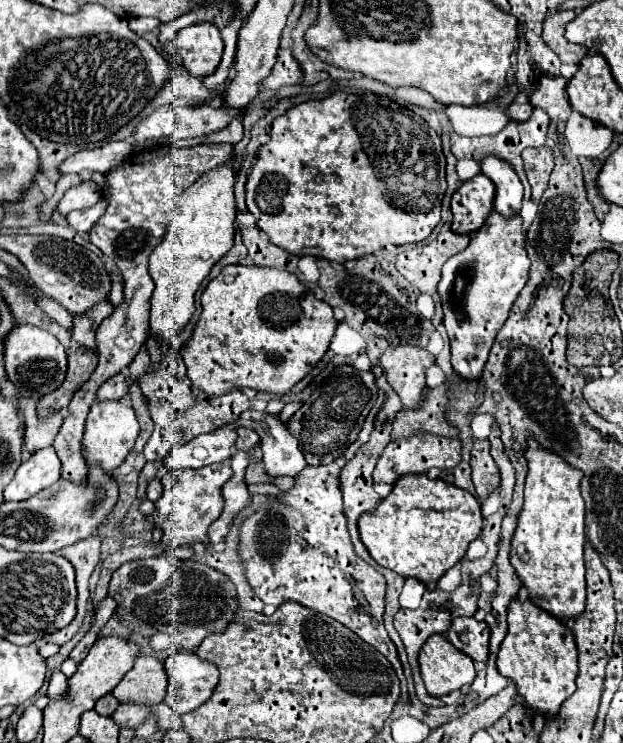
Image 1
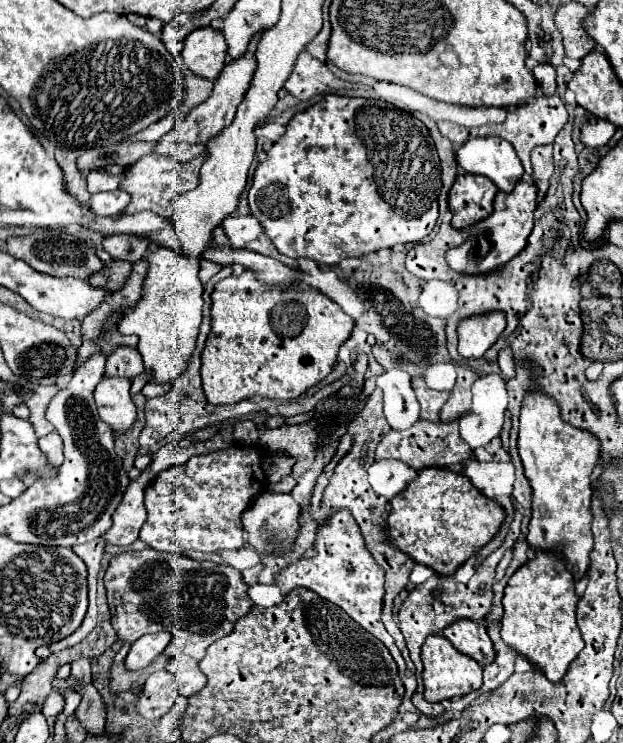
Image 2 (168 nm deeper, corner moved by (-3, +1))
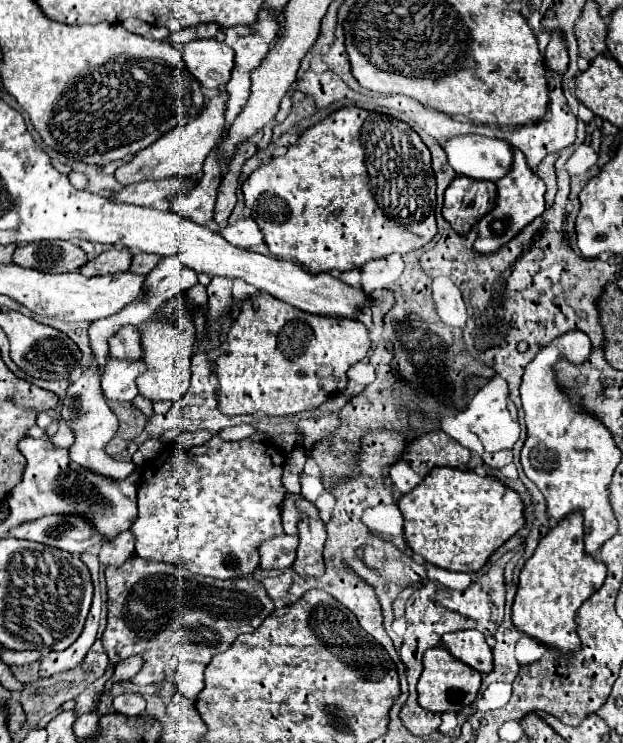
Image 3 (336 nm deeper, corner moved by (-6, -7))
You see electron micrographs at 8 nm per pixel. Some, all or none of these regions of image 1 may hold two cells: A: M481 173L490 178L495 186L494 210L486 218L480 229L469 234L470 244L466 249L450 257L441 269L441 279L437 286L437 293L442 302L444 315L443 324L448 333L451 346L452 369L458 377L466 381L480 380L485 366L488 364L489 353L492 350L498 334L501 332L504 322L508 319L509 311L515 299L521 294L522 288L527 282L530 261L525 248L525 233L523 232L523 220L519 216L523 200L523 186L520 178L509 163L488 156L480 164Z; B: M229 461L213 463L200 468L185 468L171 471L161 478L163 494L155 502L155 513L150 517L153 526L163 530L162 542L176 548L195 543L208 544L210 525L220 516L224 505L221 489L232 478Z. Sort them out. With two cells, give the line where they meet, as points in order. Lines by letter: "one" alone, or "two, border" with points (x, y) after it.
A: two, border (494, 210), (506, 219), (515, 215), (518, 216)
B: one

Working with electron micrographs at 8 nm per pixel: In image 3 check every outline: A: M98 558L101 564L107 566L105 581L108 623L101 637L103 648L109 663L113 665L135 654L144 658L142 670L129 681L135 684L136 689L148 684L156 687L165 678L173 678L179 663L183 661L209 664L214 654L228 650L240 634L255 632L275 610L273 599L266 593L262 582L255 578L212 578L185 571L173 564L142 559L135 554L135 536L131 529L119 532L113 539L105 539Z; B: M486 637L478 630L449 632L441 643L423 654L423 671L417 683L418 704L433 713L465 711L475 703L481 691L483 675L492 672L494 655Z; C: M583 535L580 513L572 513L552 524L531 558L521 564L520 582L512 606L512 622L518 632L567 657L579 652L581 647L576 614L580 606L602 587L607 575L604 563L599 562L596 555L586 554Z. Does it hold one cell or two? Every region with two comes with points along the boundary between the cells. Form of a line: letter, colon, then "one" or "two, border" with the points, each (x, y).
A: two, border (134, 554), (119, 565), (109, 564), (107, 566)
B: two, border (439, 644), (461, 660), (482, 675)
C: one

